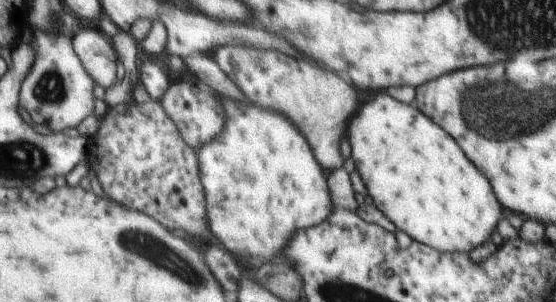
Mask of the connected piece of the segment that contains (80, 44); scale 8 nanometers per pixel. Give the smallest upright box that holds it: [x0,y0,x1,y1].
[75,29,118,90]

